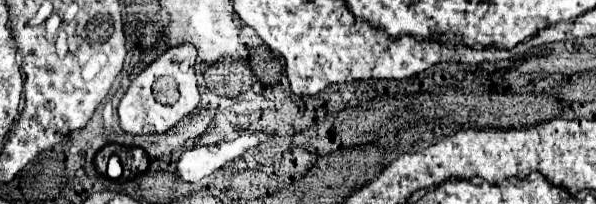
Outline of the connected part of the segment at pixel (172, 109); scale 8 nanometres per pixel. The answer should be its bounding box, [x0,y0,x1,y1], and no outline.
[119,43,199,135]

